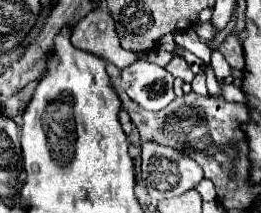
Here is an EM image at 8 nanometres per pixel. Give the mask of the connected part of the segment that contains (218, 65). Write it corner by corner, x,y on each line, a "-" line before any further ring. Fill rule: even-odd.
219,51
212,52
210,65
213,68
215,75
218,76
218,82
220,82
220,84
224,84
224,78
232,74
230,64
222,58
222,54

